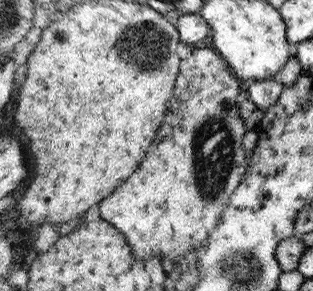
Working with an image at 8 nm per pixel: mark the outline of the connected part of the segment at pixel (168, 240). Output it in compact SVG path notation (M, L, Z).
M194 48L190 57L184 59L182 65L179 66L178 79L175 82L174 97L171 98L170 105L167 106L166 118L161 126L160 133L151 143L150 149L147 151L143 162L135 169L135 173L130 178L122 182L106 199L99 203L99 218L107 220L108 223L114 224L119 231L122 231L127 236L128 242L134 248L136 260L146 260L161 255L163 259L170 259L172 263L177 263L191 247L196 247L196 250L202 249L202 246L208 243L211 233L216 227L217 222L226 211L231 196L235 193L240 182L246 177L246 150L242 149L242 137L246 133L244 123L238 115L237 97L240 93L240 83L238 79L230 73L228 64L219 52L213 48Z

